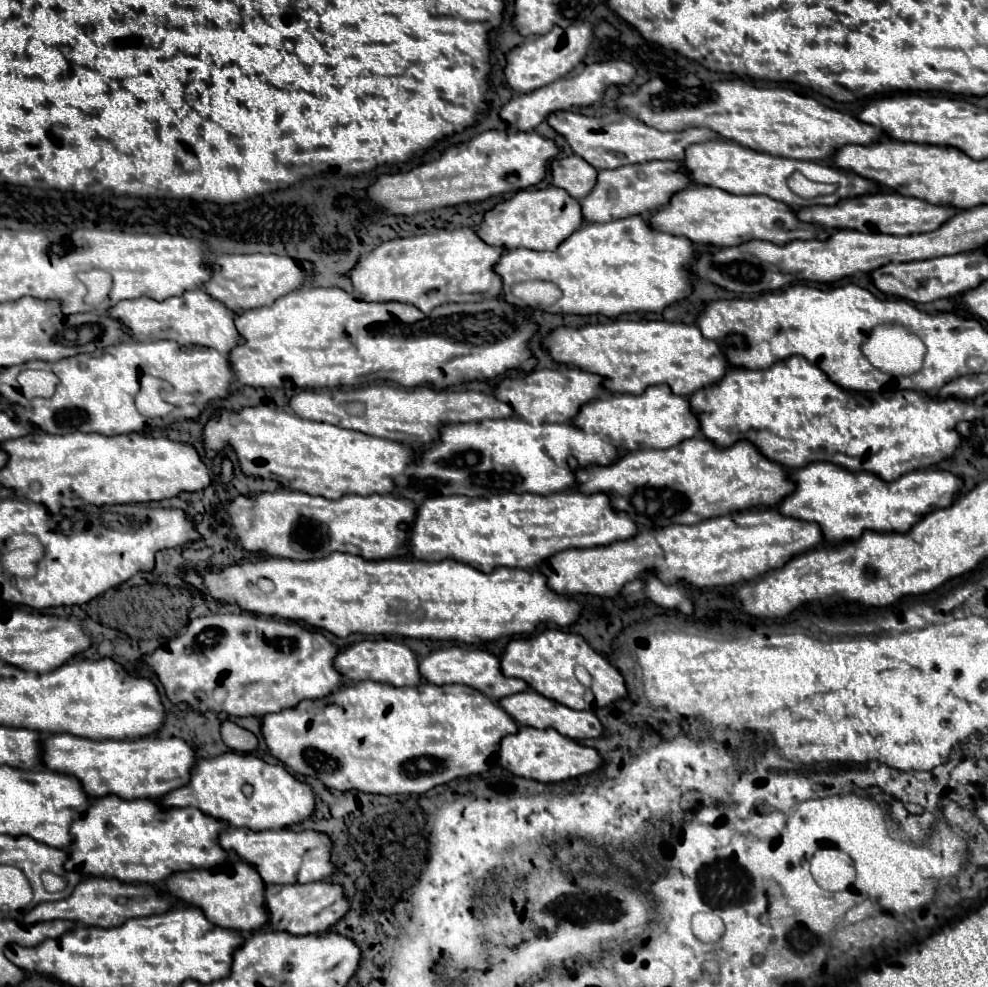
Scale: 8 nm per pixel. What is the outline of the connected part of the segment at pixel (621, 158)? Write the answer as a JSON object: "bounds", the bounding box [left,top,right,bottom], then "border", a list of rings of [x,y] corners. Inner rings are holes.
{"bounds":[549,111,721,169],"border":[[[557,111],[549,115],[549,125],[561,133],[571,149],[583,157],[587,163],[591,163],[597,169],[617,169],[621,165],[631,165],[631,163],[647,163],[653,159],[675,159],[683,161],[685,159],[685,149],[693,143],[703,143],[703,141],[713,141],[721,139],[717,133],[705,127],[687,127],[683,131],[659,131],[655,127],[645,125],[637,117],[625,113],[625,111],[615,111],[611,115],[603,117],[587,117],[581,113],[573,111]]]}

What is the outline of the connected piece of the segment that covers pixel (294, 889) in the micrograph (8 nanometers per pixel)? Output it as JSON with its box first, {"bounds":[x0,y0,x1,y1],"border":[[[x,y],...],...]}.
{"bounds":[267,881,351,935],"border":[[[315,881],[315,883],[295,883],[295,885],[267,885],[267,907],[269,907],[269,929],[289,931],[293,935],[307,935],[331,929],[337,921],[341,921],[351,903],[343,893],[343,887],[329,881]]]}

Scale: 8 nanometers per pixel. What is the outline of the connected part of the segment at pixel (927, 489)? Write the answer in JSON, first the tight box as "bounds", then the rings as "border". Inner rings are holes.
{"bounds":[781,461,963,543],"border":[[[819,461],[791,473],[791,479],[797,483],[793,495],[783,499],[781,513],[801,521],[815,521],[821,525],[821,531],[829,543],[857,541],[865,531],[889,533],[909,531],[917,521],[927,513],[949,507],[963,479],[941,469],[923,469],[901,475],[899,479],[887,483],[881,477],[867,471],[847,471],[835,463]]]}

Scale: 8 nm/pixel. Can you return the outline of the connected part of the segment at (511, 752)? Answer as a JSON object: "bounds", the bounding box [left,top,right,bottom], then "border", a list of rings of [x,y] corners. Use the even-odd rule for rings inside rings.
{"bounds":[499,727,603,783],"border":[[[521,727],[519,733],[507,735],[501,741],[499,765],[509,769],[517,777],[533,779],[539,783],[561,783],[579,775],[589,775],[603,765],[603,759],[597,749],[579,745],[577,741],[557,733],[555,729],[535,729]]]}

